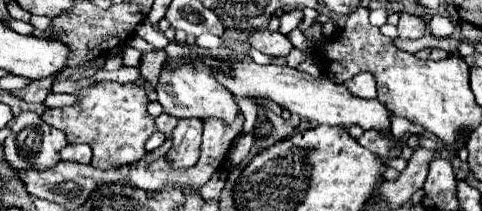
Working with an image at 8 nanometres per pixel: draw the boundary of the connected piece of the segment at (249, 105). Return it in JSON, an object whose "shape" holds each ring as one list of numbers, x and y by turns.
{"shape":[[236,96,235,101,242,111,245,119,243,130,239,135,239,137,242,137,254,128,254,124,256,123,258,118,258,105,253,100,237,98]]}

